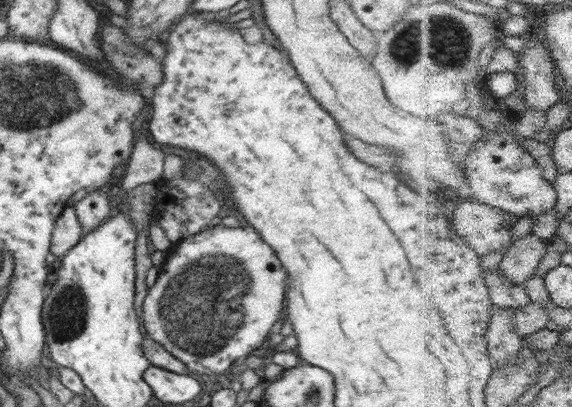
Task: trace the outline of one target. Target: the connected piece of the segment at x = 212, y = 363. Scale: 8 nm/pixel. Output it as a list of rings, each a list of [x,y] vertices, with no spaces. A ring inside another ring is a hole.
[[[223,224],[203,229],[197,234],[188,236],[174,243],[167,251],[167,256],[159,269],[156,283],[148,290],[143,302],[143,326],[149,337],[161,344],[167,352],[171,352],[175,358],[178,358],[189,370],[201,372],[201,374],[215,374],[218,377],[226,377],[229,374],[229,367],[235,363],[237,358],[245,358],[250,352],[257,350],[263,345],[265,340],[269,340],[271,326],[281,318],[283,312],[283,300],[286,297],[286,288],[288,283],[288,274],[283,268],[281,261],[275,254],[275,251],[261,238],[261,235],[251,226],[237,228],[229,228]]]

